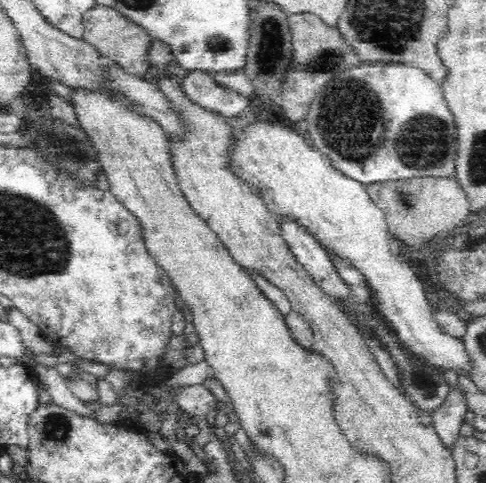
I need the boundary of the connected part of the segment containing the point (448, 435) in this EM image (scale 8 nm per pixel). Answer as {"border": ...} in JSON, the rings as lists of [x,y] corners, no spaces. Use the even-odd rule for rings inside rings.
{"border":[[[461,384],[449,390],[447,399],[439,408],[433,413],[433,425],[437,434],[441,436],[441,440],[445,442],[445,446],[452,449],[469,410],[467,392],[463,390]]]}

